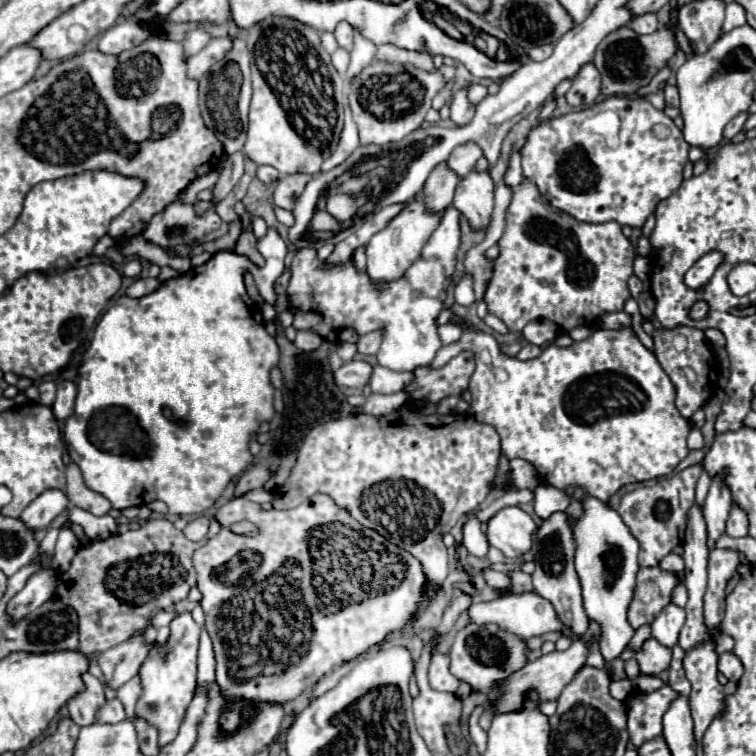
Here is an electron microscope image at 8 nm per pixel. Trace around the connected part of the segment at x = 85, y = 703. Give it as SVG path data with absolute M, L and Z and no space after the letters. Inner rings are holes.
M89 671L83 673L81 679L83 679L83 691L67 701L67 709L69 709L69 717L77 725L85 727L95 723L95 711L103 705L105 693L101 681L93 677Z

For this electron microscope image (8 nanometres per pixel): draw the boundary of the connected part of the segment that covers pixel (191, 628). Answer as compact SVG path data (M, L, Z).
M181 613L173 617L173 621L169 623L169 629L171 629L171 635L167 643L165 645L151 643L149 655L137 673L143 693L137 701L135 717L147 721L159 731L159 749L169 745L177 737L197 687L197 649L199 649L201 627L193 621L191 613Z

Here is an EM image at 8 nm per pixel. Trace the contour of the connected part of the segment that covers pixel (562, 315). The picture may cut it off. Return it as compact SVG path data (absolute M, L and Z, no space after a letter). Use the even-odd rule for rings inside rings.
M513 149L503 181L511 189L513 197L505 211L505 231L497 241L499 255L493 261L493 273L485 291L487 311L491 315L497 315L507 325L509 331L523 331L523 327L529 321L541 315L547 315L549 319L557 317L559 327L563 331L569 331L579 325L595 323L603 313L623 311L623 305L629 297L627 281L633 275L635 247L621 233L621 225L615 221L591 225L591 223L575 221L575 217L555 209L539 193L537 185L527 177L523 177L519 149Z

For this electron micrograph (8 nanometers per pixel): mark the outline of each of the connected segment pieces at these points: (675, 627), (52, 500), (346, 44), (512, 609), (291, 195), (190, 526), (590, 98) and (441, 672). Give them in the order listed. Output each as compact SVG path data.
M667 605L653 621L651 629L653 629L653 637L665 645L665 647L673 647L679 639L679 631L683 627L685 621L685 613L681 607L677 605Z
M47 489L27 505L27 509L21 513L21 521L27 521L27 525L31 525L31 529L39 531L39 529L47 527L61 511L65 511L67 505L69 505L69 499L67 499L65 491Z
M341 21L337 27L335 27L335 39L337 43L343 47L343 49L351 49L351 37L353 37L353 27L347 23L347 21Z
M519 593L519 595L507 595L507 597L499 597L495 601L489 601L489 603L473 603L469 609L469 623L475 623L475 625L497 625L499 629L505 629L507 633L515 633L517 637L523 637L523 639L529 639L529 637L535 637L535 635L543 635L543 633L549 633L549 631L561 631L561 633L571 633L571 629L567 629L553 605L539 597L537 593Z
M301 173L281 177L279 185L273 191L273 205L281 209L293 209L295 199L299 197L299 193L303 191L303 185L307 185L309 179L311 179L309 175L301 175Z
M201 515L201 517L195 517L187 523L187 527L183 529L183 535L191 541L201 541L207 535L207 529L209 529L209 519Z
M585 63L575 75L571 89L565 93L565 99L575 109L591 107L601 93L601 73L593 63Z
M435 653L431 657L431 665L429 665L429 685L435 691L449 691L449 693L455 693L457 691L459 679L455 675L451 675L447 655Z

